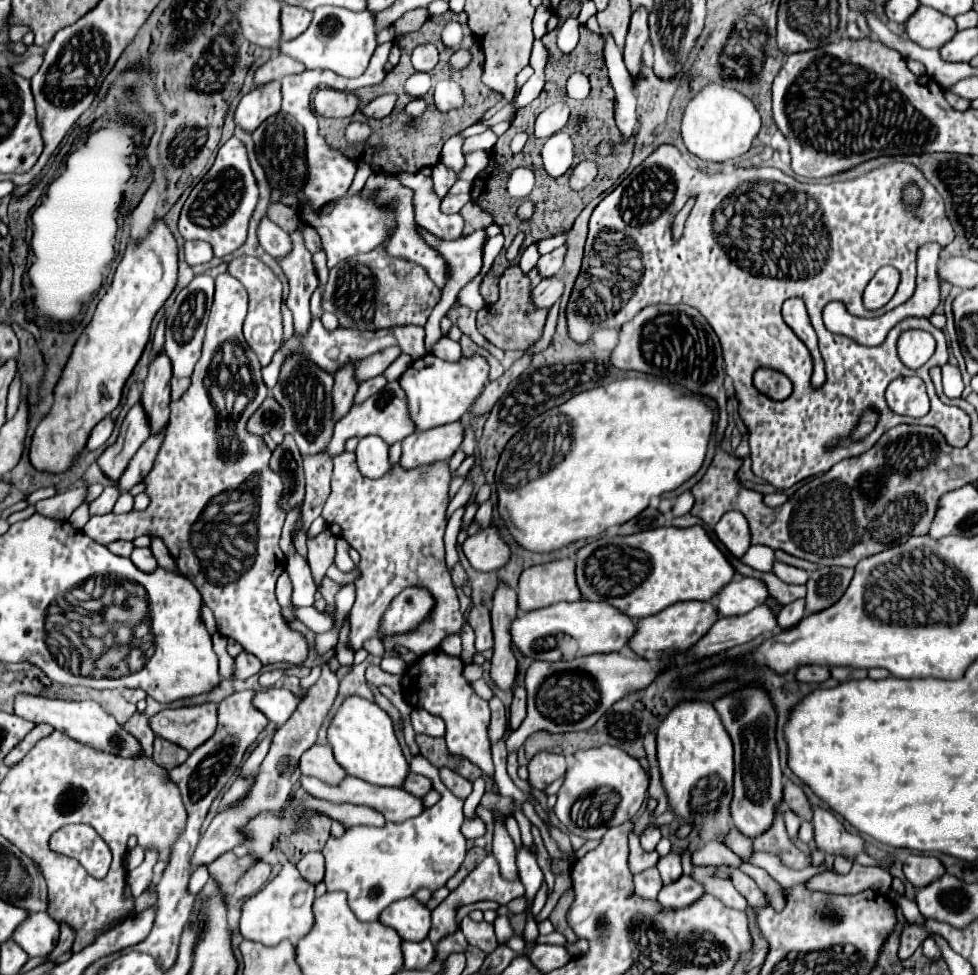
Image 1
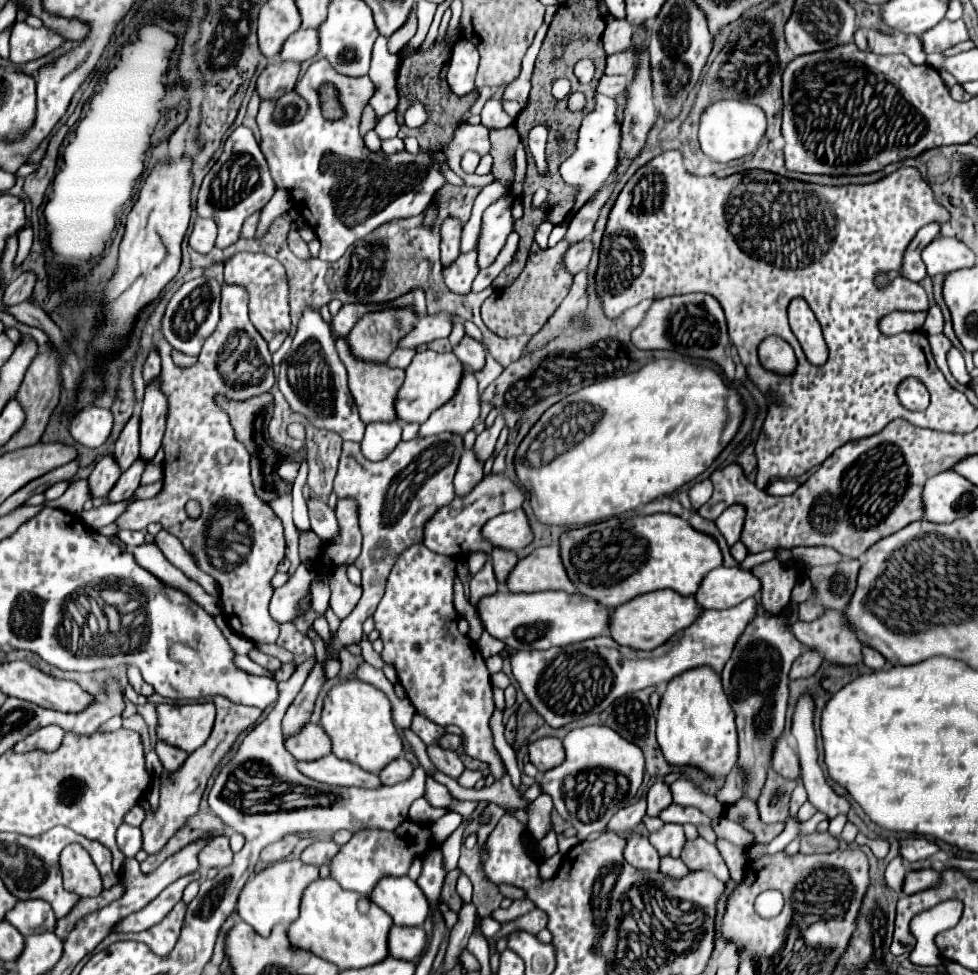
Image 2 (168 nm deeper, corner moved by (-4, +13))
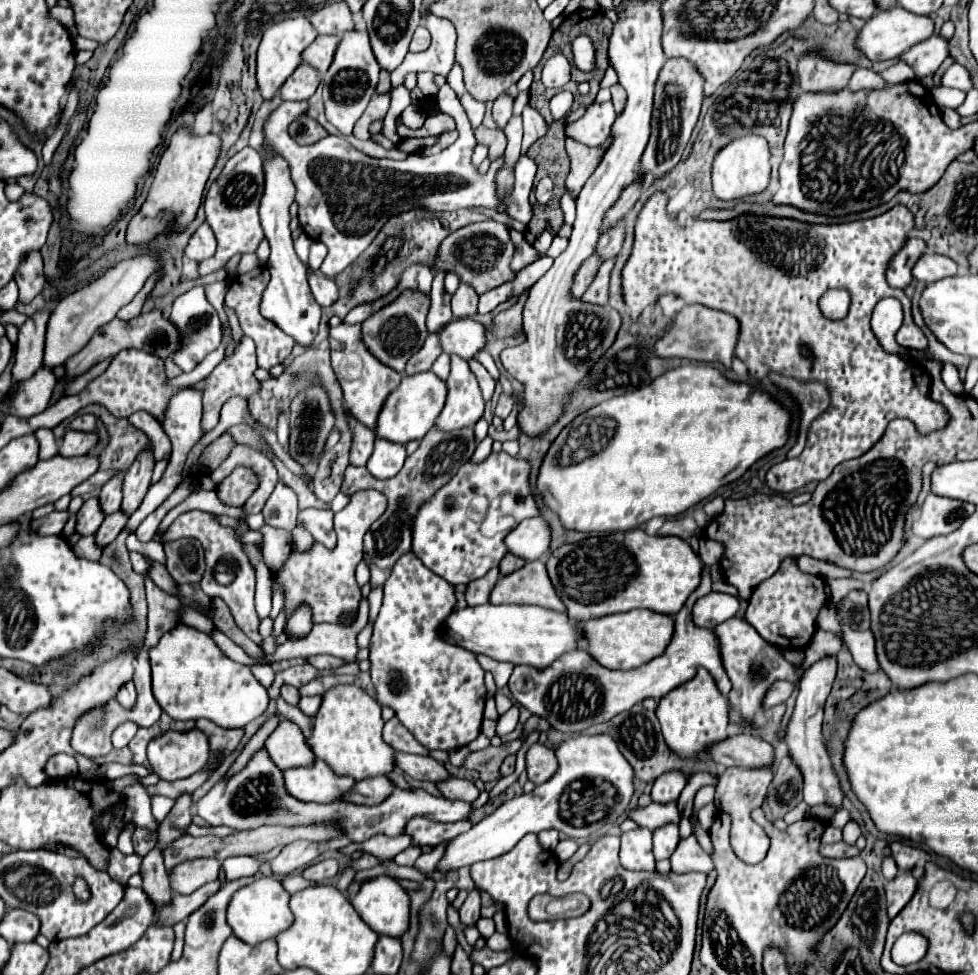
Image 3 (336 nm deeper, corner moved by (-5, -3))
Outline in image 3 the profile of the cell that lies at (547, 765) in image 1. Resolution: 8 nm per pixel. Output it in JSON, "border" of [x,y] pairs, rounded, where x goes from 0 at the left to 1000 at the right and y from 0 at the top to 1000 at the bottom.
{"border":[[[545,763],[537,773],[539,796],[545,804],[559,802],[570,792],[570,775],[555,763]]]}

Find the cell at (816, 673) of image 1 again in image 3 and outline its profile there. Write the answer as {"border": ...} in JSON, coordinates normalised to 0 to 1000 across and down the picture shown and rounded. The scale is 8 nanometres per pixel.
{"border":[[[797,697],[790,706],[784,708],[782,718],[780,718],[780,728],[790,726],[792,722],[803,720],[803,718],[809,714],[809,710],[811,710],[811,702],[809,702],[809,699],[803,699],[803,697]]]}

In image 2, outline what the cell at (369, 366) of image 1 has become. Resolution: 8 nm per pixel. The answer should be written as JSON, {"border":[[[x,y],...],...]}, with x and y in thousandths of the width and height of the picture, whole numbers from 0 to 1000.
{"border":[[[444,322],[444,324],[431,324],[425,328],[423,336],[407,349],[407,357],[425,357],[431,351],[442,351],[446,347],[458,347],[462,338],[464,324],[462,322]]]}

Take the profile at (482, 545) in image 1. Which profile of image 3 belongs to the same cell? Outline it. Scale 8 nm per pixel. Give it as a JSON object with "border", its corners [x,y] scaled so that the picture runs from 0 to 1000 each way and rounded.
{"border":[[[555,529],[535,533],[518,552],[516,558],[522,566],[539,576],[553,572],[563,558],[563,539]]]}

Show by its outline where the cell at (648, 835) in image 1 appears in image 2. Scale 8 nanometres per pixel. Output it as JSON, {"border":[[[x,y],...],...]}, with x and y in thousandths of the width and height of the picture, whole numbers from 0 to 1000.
{"border":[[[677,798],[671,800],[671,804],[663,810],[663,831],[661,831],[661,837],[665,839],[673,839],[677,831],[681,831],[685,825],[687,825],[687,816],[685,816],[685,810],[683,810],[683,804],[677,802]]]}

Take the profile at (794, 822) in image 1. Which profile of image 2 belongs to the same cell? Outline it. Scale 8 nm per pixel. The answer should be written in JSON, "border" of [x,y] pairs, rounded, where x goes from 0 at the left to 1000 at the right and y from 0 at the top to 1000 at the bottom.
{"border":[[[816,804],[814,808],[812,808],[812,812],[810,812],[810,821],[808,821],[808,835],[812,837],[814,833],[816,833],[816,829],[824,823],[826,818],[824,818],[824,808],[820,806],[820,804]]]}

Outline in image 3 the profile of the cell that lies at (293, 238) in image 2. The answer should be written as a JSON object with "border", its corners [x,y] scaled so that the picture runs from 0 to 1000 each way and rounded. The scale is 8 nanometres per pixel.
{"border":[[[318,281],[316,283],[316,293],[318,293],[318,299],[320,299],[320,304],[322,304],[326,314],[343,312],[347,302],[345,302],[345,291],[338,285],[334,285],[334,283],[320,283]]]}

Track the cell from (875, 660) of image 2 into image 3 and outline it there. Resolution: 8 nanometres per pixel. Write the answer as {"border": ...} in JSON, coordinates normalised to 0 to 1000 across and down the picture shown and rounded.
{"border":[[[858,634],[858,640],[862,646],[862,656],[864,656],[866,665],[870,667],[874,681],[887,689],[895,689],[899,685],[899,681],[897,681],[897,673],[895,673],[893,648],[890,645],[872,648],[860,634]]]}

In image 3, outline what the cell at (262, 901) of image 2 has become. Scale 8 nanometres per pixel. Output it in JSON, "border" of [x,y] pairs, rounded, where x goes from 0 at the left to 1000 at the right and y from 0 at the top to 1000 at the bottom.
{"border":[[[263,901],[255,909],[244,911],[232,929],[232,948],[238,954],[238,960],[248,964],[251,968],[265,968],[273,962],[281,962],[285,956],[298,950],[298,933],[293,931],[293,923],[298,919],[289,913],[283,901]]]}

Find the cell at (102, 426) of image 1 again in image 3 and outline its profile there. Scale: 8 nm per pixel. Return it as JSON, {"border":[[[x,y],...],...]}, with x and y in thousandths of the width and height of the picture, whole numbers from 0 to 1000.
{"border":[[[69,443],[64,449],[64,455],[60,459],[60,466],[66,470],[75,468],[85,468],[91,466],[91,462],[99,455],[99,445],[97,443]]]}

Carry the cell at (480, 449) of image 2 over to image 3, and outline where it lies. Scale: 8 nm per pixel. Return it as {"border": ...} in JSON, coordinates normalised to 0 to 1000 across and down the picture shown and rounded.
{"border":[[[512,402],[512,406],[510,406],[510,412],[508,412],[508,416],[506,416],[506,425],[510,427],[510,429],[518,429],[518,425],[522,423],[522,418],[525,418],[525,406],[522,404],[516,404],[516,402]]]}

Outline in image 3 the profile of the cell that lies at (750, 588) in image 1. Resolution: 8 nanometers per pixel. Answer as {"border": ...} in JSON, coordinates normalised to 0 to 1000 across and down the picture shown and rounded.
{"border":[[[727,607],[711,617],[709,638],[715,644],[731,644],[733,640],[749,634],[754,626],[756,626],[756,615],[752,611]]]}

